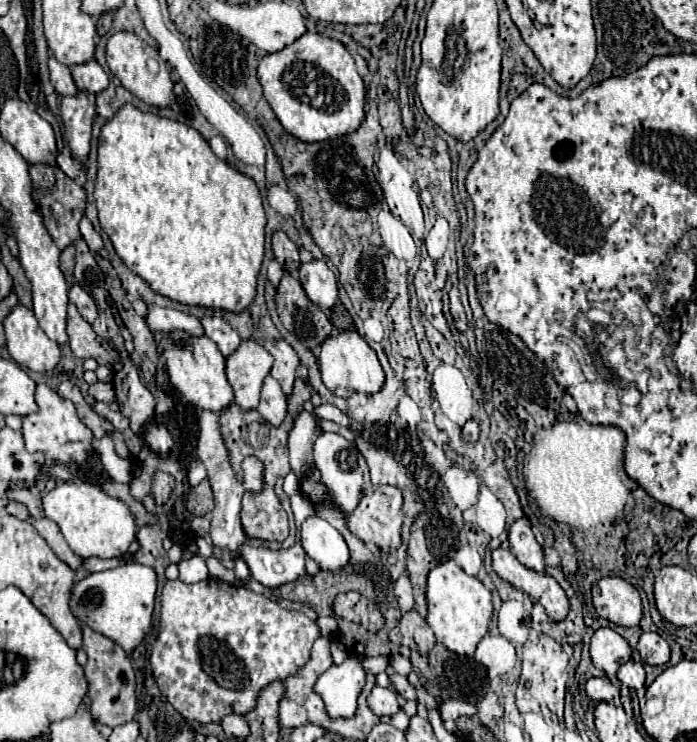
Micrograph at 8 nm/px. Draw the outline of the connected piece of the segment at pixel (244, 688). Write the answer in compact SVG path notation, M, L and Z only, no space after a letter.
M180 579L166 581L162 589L160 633L152 645L150 665L160 693L190 723L220 723L226 715L244 715L256 707L256 693L272 681L286 681L296 675L312 655L312 645L320 637L316 621L302 611L288 611L278 601L226 581L206 579L186 585Z

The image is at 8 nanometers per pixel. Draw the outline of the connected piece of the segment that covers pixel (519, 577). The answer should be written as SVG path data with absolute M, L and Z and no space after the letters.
M494 549L492 551L492 567L494 571L508 581L514 589L524 591L532 601L540 603L550 619L562 621L568 615L568 597L562 587L550 575L540 575L528 567L524 567L510 549Z

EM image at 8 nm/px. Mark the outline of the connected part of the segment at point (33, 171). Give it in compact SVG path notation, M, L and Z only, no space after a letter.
M34 163L30 165L30 177L32 177L32 201L36 203L38 213L44 219L44 227L48 229L52 241L58 249L64 249L66 245L80 239L80 221L86 211L86 191L76 185L58 165L42 165Z

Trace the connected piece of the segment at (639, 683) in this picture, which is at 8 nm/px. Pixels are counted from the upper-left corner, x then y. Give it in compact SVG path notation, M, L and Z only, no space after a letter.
M628 661L624 663L620 669L618 669L618 679L622 685L634 689L638 693L638 697L641 700L646 691L644 685L646 679L646 673L642 663L636 663L636 661Z

